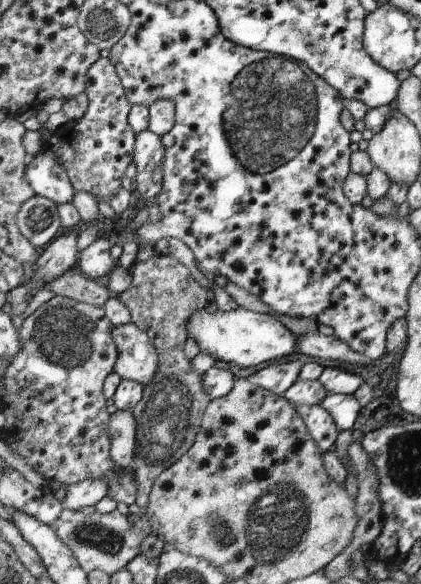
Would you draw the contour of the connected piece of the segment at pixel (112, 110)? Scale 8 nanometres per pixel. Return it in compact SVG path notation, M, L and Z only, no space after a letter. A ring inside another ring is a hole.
M109 57L99 58L89 68L86 93L89 106L82 118L69 121L43 139L41 152L56 154L75 191L92 194L97 201L109 203L121 188L121 178L131 162L135 134L130 127L129 114L133 108L127 101L126 90Z

